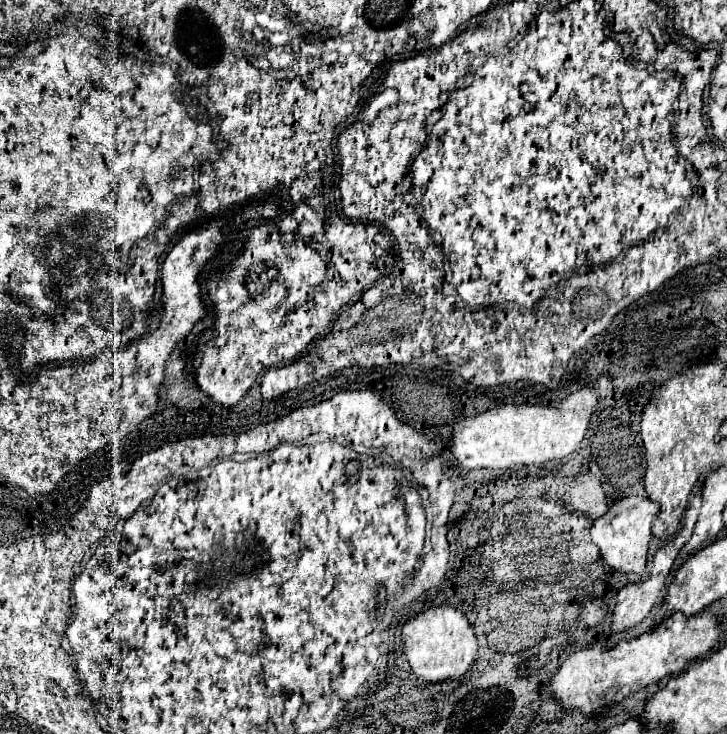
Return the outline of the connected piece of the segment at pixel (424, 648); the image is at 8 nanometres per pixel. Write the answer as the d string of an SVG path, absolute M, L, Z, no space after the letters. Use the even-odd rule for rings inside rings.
M433 606L407 620L401 628L401 642L403 654L419 678L451 676L451 680L457 680L463 678L477 660L477 638L471 622L455 606Z

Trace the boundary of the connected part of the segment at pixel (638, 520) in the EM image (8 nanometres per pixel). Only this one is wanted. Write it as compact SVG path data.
M645 490L639 494L631 494L627 498L621 498L615 504L611 504L607 514L597 518L591 528L591 538L599 546L603 560L611 568L615 568L623 574L631 574L631 572L641 574L647 564L651 526L653 526L657 514L659 514L659 502L649 500Z

